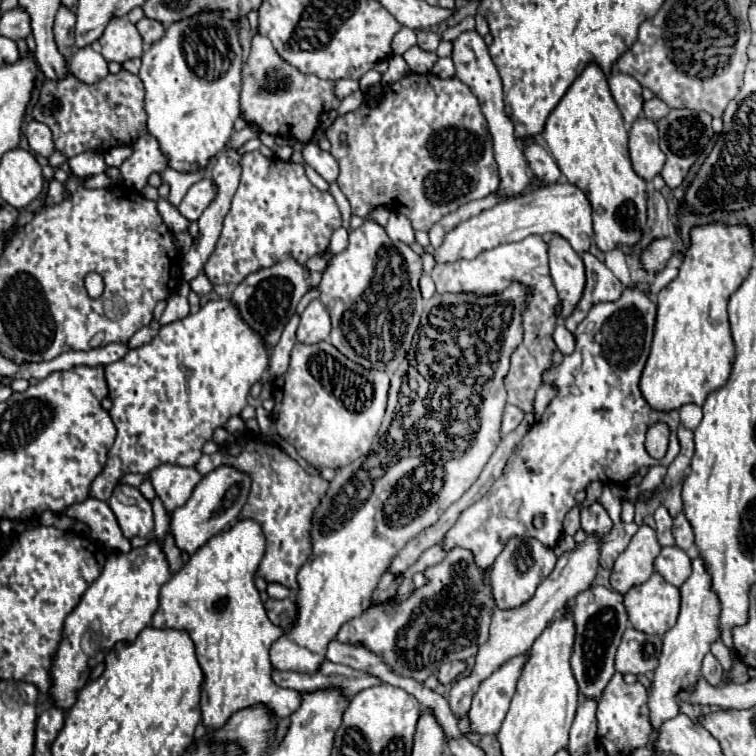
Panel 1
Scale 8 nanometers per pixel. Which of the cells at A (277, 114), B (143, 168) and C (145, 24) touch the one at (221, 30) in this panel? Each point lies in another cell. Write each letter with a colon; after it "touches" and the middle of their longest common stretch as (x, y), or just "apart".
A: touches (240, 90)
B: touches (160, 147)
C: touches (157, 39)

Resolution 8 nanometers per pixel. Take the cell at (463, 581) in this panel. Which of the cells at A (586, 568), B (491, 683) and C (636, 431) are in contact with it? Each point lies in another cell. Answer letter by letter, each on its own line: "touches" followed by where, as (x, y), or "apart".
A: touches (489, 632)
B: apart
C: touches (455, 547)

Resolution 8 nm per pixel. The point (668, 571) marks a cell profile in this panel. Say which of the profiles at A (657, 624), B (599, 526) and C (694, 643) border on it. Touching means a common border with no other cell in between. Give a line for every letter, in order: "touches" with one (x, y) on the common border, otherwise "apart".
A: touches (665, 579)
B: apart
C: touches (690, 572)

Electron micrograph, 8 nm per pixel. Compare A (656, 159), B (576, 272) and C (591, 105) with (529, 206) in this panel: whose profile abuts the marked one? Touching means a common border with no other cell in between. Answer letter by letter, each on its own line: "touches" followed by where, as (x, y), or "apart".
A: apart
B: touches (567, 240)
C: touches (590, 203)

